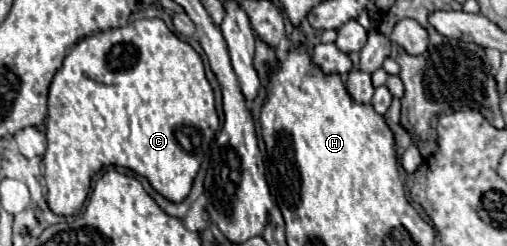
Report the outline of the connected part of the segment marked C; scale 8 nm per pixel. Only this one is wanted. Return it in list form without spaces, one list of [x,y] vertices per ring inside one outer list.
[[[160,18],[138,20],[126,28],[84,38],[72,46],[50,86],[46,118],[48,148],[42,160],[46,166],[48,206],[60,216],[76,214],[88,196],[90,178],[102,166],[110,164],[134,170],[148,178],[164,198],[182,202],[192,188],[192,180],[216,130],[214,92],[206,80],[202,58],[188,42],[176,38]]]

